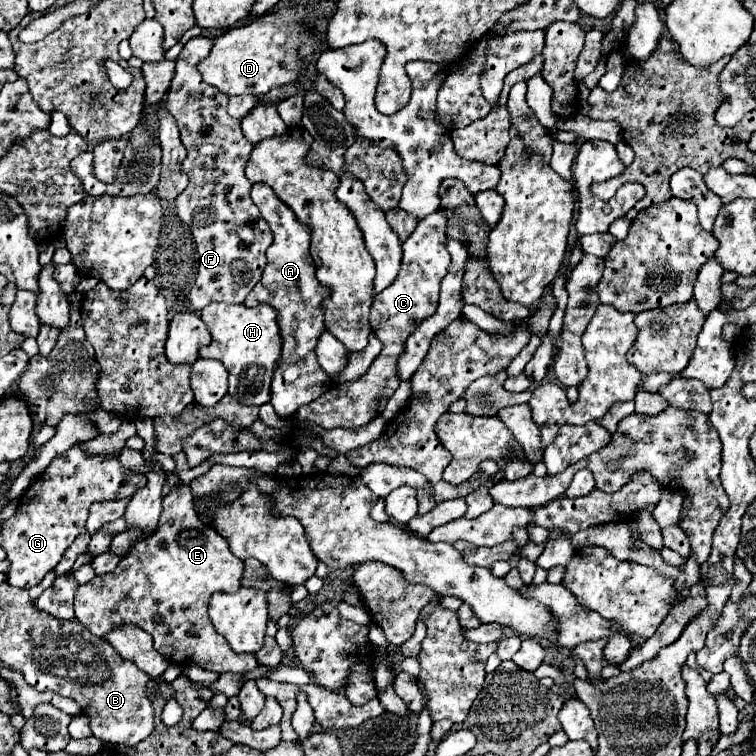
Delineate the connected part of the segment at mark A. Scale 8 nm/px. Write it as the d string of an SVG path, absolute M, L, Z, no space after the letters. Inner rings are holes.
M253 183L251 199L259 207L261 217L269 223L273 233L273 243L267 249L267 265L263 269L261 281L255 289L245 297L247 307L255 307L261 303L269 303L279 313L279 331L283 337L283 349L279 357L279 365L273 373L271 383L271 405L279 417L291 417L301 405L315 401L331 387L331 377L321 369L315 357L317 337L323 333L323 309L321 301L329 295L323 285L319 285L315 277L313 259L309 255L311 229L303 225L287 205L275 197L275 191L269 185Z

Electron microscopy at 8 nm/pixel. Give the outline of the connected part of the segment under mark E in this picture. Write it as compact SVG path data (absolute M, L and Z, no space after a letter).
M179 483L171 489L169 495L163 497L163 513L159 519L159 529L155 537L147 537L139 543L135 543L129 553L119 561L115 571L107 575L99 575L91 579L89 583L81 585L75 593L75 619L83 623L95 637L105 637L111 629L117 629L121 625L137 625L145 629L153 641L157 653L161 653L167 661L177 663L179 667L197 665L207 671L215 673L245 673L253 671L257 667L257 661L253 655L247 653L235 653L225 637L221 637L207 615L209 597L215 591L229 591L235 593L241 587L241 575L243 575L243 561L237 559L227 545L227 539L221 537L211 525L207 525L193 509L193 493L187 483Z

